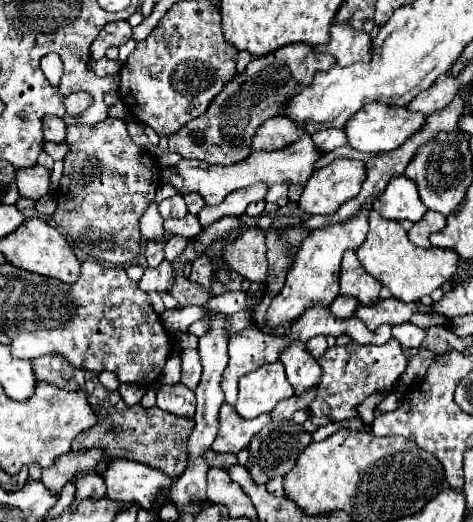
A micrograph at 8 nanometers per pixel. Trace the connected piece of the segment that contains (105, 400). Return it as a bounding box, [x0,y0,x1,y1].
[72,388,194,476]

